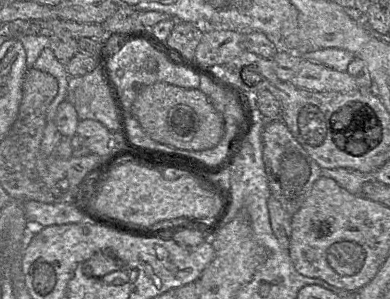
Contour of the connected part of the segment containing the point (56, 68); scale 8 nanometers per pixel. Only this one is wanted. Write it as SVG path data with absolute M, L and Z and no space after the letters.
M49 47L42 50L32 68L51 74L58 82L57 94L47 109L47 122L53 121L58 106L66 100L68 80L71 76L68 74L65 64L56 58L54 52Z

